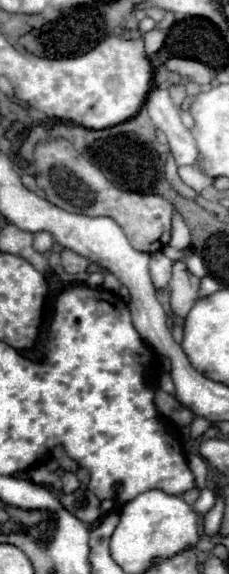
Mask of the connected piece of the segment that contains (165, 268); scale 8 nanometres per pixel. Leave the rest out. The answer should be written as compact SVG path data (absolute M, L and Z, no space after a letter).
M162 250L152 252L150 254L150 276L156 288L166 288L172 276L172 260L168 256L164 256Z

